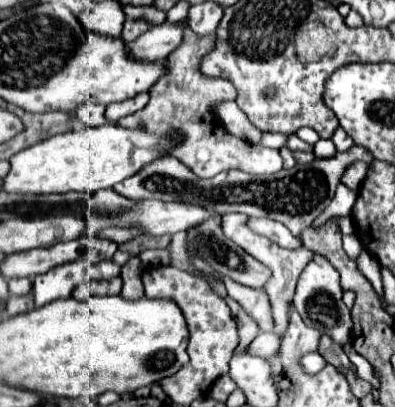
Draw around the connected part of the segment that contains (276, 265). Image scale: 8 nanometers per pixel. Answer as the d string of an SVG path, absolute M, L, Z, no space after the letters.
M225 214L223 216L223 232L229 240L233 240L237 246L241 246L247 254L251 254L253 258L261 260L269 270L271 270L271 278L269 282L265 284L263 292L269 296L269 304L271 304L271 314L273 314L273 322L275 322L275 328L273 332L281 338L289 326L289 314L291 314L291 300L293 300L293 292L295 292L295 284L297 284L297 278L301 274L301 270L305 268L305 264L311 260L311 252L305 248L305 250L287 250L287 248L281 248L273 242L269 242L269 238L261 236L261 234L255 234L253 230L249 230L247 226L247 220L249 216L245 214Z

